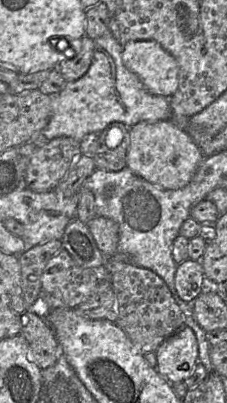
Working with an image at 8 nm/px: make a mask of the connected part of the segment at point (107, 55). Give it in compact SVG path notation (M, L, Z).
M110 32L93 40L92 62L86 73L74 81L67 81L55 97L50 120L41 133L48 139L71 137L81 141L87 134L101 132L112 122L131 127L141 121L169 120L172 115L170 97L150 92L140 79L122 62L122 45Z

